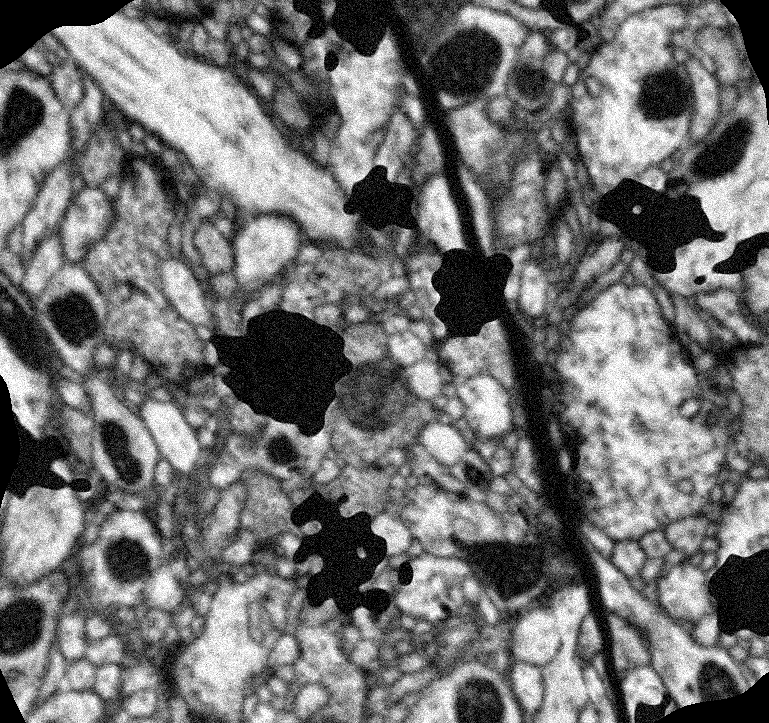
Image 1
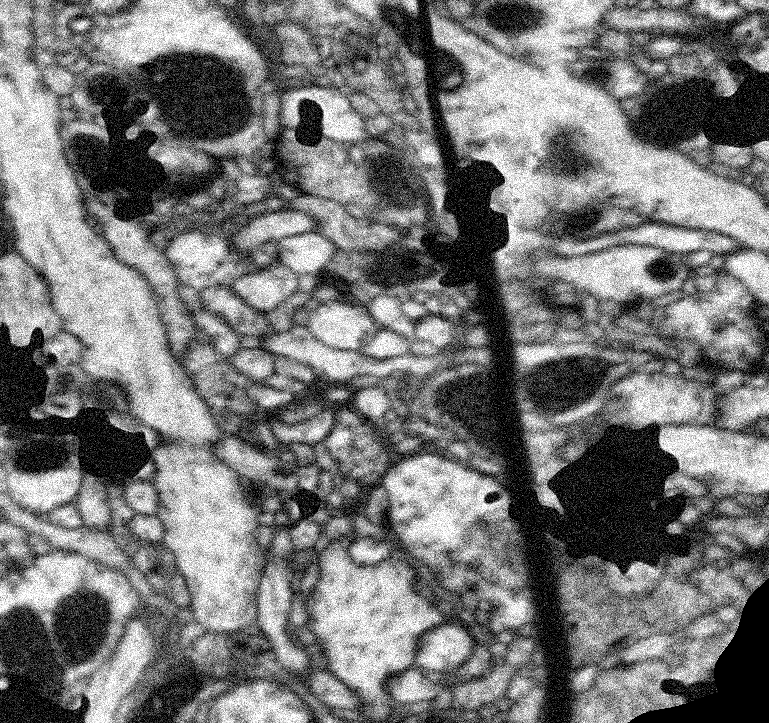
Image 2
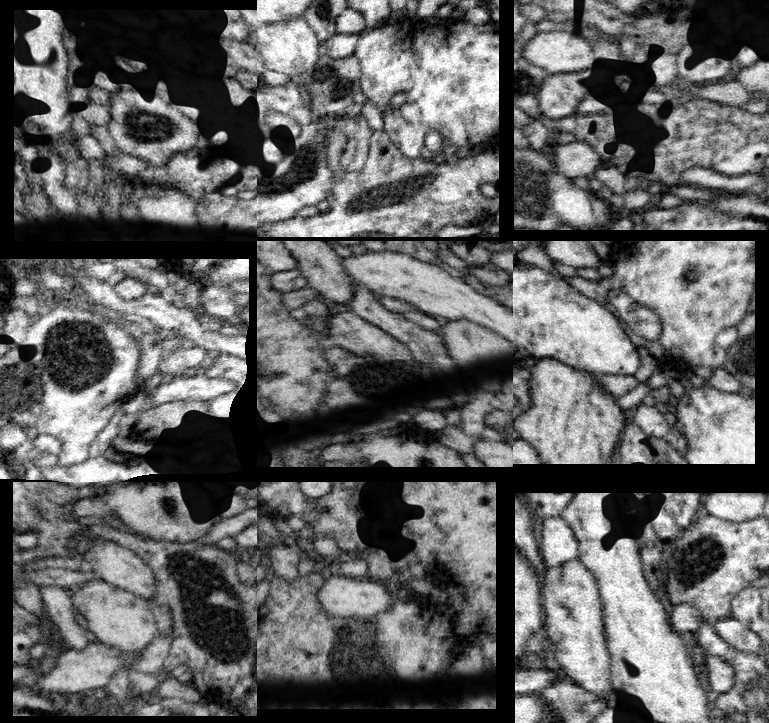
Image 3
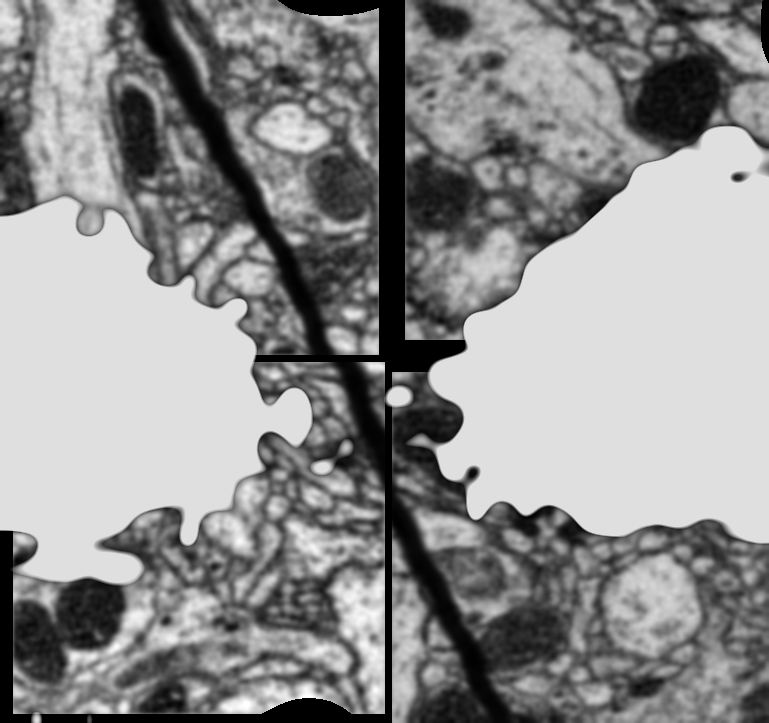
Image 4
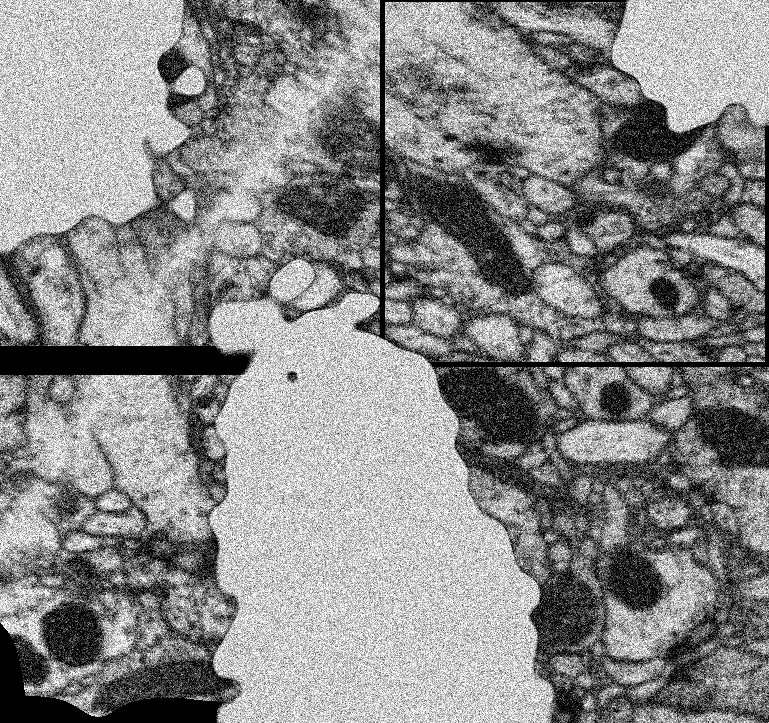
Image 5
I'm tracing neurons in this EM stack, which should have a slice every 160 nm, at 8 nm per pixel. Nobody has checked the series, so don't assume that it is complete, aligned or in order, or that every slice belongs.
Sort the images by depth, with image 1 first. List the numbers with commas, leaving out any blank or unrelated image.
1, 3, 5, 4, 2

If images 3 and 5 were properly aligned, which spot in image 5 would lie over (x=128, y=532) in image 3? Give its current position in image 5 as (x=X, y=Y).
(x=625, y=314)

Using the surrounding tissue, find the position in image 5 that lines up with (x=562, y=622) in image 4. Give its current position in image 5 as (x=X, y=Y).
(x=592, y=603)

